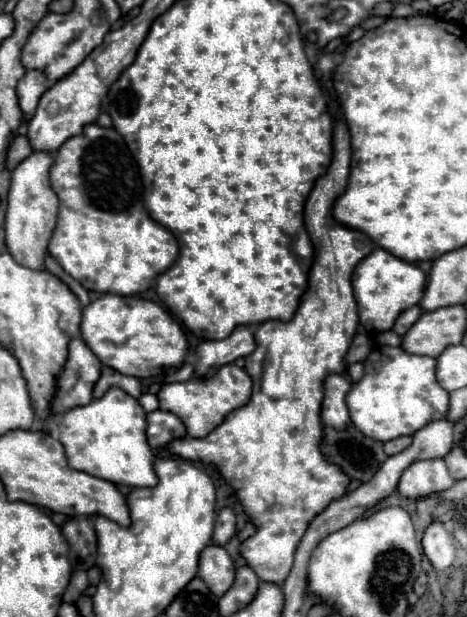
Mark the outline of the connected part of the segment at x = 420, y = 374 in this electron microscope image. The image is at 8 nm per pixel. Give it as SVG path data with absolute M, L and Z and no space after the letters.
M378 346L374 348L368 358L364 360L364 376L352 384L346 404L350 410L352 424L364 432L368 438L388 442L398 436L410 436L422 426L426 426L430 420L442 418L448 412L448 392L440 388L436 382L436 360L430 356L416 356L408 354L404 348L392 348L392 346Z

